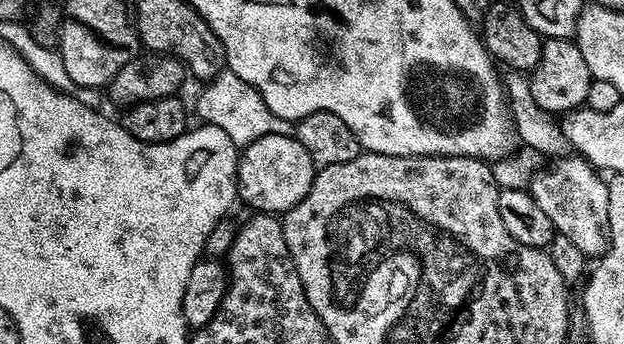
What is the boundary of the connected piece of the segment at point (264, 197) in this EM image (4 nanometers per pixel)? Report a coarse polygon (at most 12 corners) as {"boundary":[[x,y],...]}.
{"boundary":[[266,135],[238,160],[238,198],[281,216],[312,188],[297,137]]}

